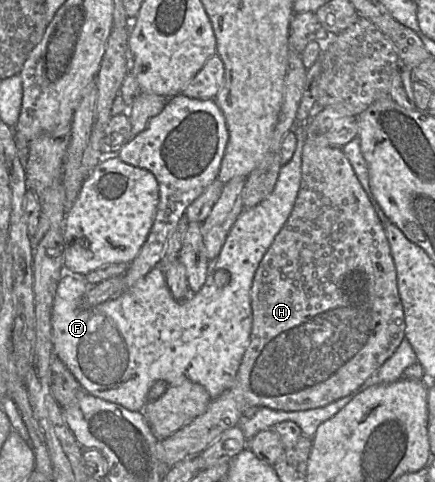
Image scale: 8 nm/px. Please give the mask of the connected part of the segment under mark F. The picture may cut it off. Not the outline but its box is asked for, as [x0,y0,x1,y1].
[53,123,307,412]

